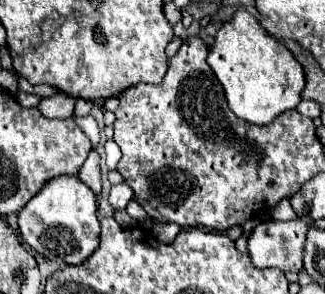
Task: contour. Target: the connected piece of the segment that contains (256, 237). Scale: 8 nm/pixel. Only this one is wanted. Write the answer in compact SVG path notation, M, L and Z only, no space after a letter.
M303 218L289 222L263 222L249 234L249 258L255 268L279 268L299 272L303 268L303 246L309 224Z

